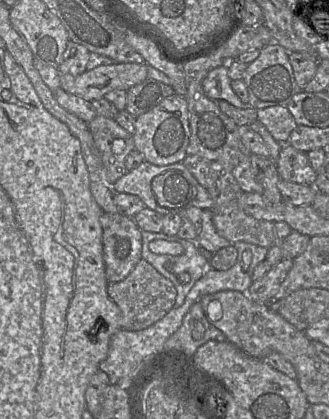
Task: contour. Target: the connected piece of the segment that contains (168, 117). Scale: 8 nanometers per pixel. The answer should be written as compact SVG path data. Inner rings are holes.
M176 94L167 97L148 112L138 116L132 136L135 149L144 156L145 161L155 166L183 162L190 140L189 113L185 97Z

